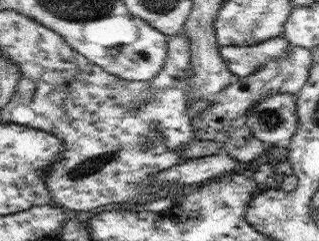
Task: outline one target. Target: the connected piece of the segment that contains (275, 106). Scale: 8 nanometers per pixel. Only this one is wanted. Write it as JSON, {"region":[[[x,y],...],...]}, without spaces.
{"region":[[[279,91],[247,111],[247,124],[256,138],[270,145],[289,147],[299,127],[296,95]]]}

